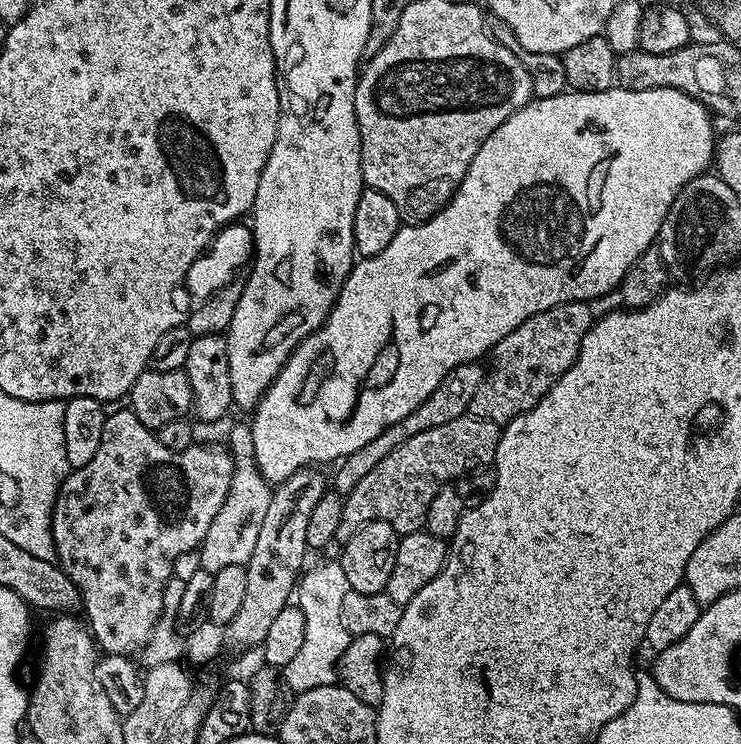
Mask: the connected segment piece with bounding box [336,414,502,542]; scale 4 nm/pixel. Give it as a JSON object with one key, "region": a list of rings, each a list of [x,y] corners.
{"region":[[[465,414],[443,426],[434,426],[414,434],[414,438],[402,442],[393,452],[386,454],[386,458],[382,458],[382,462],[378,462],[378,466],[374,466],[374,470],[370,470],[370,474],[366,474],[366,478],[362,478],[362,482],[358,482],[358,486],[354,486],[354,490],[343,497],[342,522],[338,522],[336,540],[349,540],[356,529],[371,520],[386,522],[400,536],[421,531],[426,522],[426,510],[430,510],[430,502],[434,502],[434,494],[438,494],[440,488],[456,482],[452,480],[458,479],[463,472],[472,472],[483,464],[491,465],[495,461],[501,431],[501,425]]]}

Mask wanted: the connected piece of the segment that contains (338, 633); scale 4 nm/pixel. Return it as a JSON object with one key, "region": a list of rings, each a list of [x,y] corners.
{"region":[[[338,560],[328,566],[328,592],[312,592],[312,580],[308,574],[301,575],[294,593],[295,603],[300,605],[306,617],[306,639],[298,654],[282,670],[283,683],[292,687],[293,693],[318,690],[318,686],[337,683],[340,659],[353,636],[342,623],[342,598],[351,591],[346,572]]]}

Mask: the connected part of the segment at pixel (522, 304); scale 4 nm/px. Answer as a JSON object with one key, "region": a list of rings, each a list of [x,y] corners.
{"region":[[[621,86],[607,88],[604,92],[577,92],[565,90],[554,98],[531,99],[513,116],[508,116],[474,154],[474,162],[466,170],[462,182],[456,187],[451,200],[436,215],[421,224],[401,226],[390,246],[373,256],[357,259],[344,280],[342,290],[324,323],[311,332],[290,354],[272,385],[251,413],[250,425],[254,438],[254,458],[257,468],[272,485],[281,484],[299,468],[331,465],[344,457],[362,450],[366,442],[378,438],[382,430],[394,426],[422,404],[458,366],[480,362],[491,353],[506,334],[518,330],[522,322],[540,312],[557,308],[559,304],[593,302],[607,292],[615,293],[622,282],[622,274],[630,270],[634,258],[657,243],[664,215],[670,210],[674,198],[696,176],[703,176],[713,163],[717,133],[712,133],[712,120],[708,109],[696,98],[678,89],[632,90]]]}

